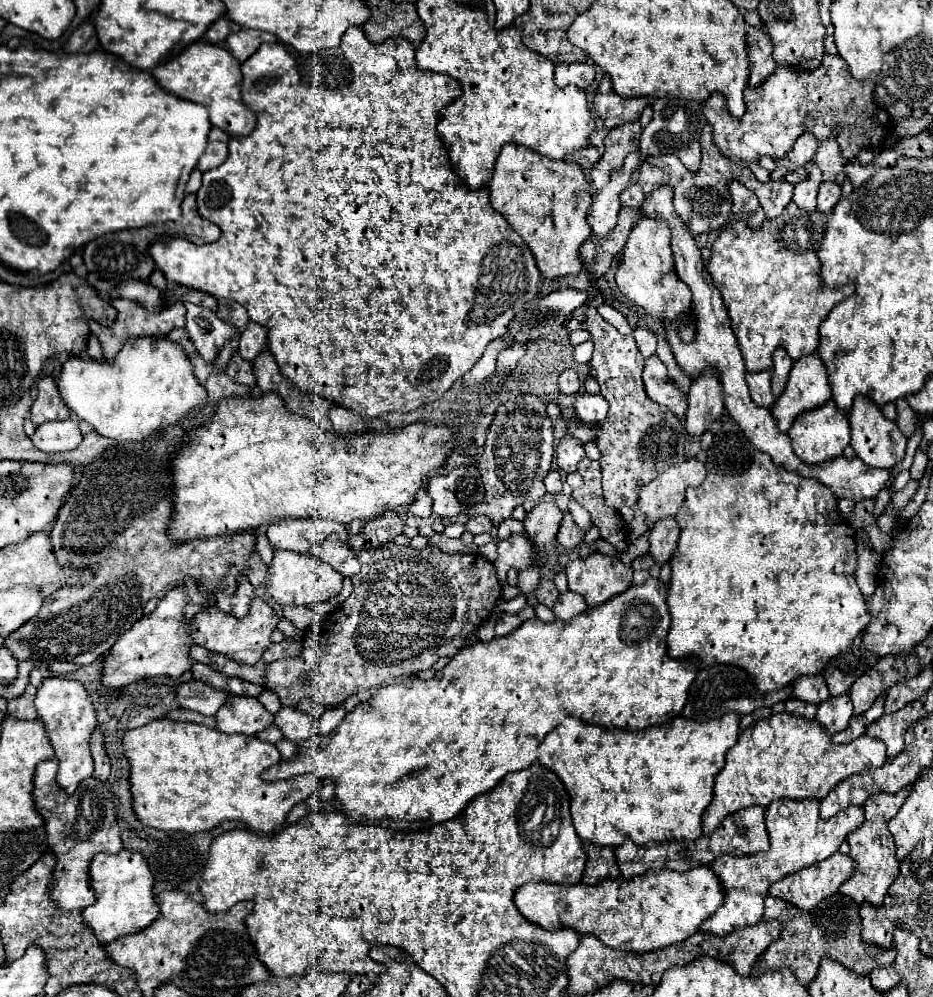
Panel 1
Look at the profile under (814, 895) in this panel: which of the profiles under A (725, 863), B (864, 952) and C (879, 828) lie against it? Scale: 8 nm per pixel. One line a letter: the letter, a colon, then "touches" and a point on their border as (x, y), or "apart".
A: touches (800, 869)
B: touches (797, 905)
C: touches (853, 871)

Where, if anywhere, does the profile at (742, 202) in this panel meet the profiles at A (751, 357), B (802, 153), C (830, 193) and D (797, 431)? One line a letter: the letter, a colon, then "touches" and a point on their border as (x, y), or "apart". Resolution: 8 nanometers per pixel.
A: touches (754, 226)
B: apart
C: apart
D: apart

